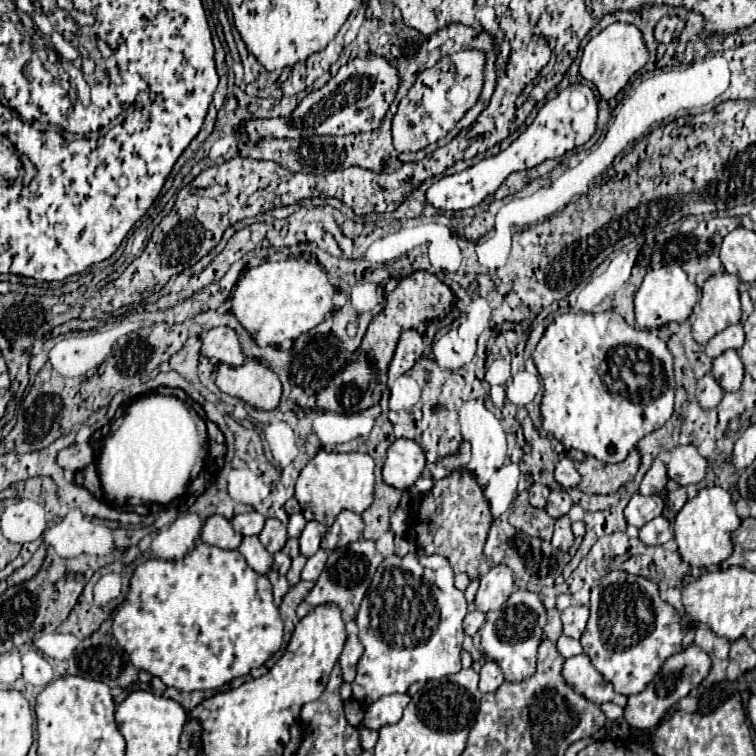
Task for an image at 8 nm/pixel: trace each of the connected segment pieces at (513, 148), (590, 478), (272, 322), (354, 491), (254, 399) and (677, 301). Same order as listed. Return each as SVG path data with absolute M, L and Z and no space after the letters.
M567 87L559 91L555 99L545 103L545 107L537 113L535 121L505 151L497 153L495 157L487 157L465 171L441 177L427 189L425 199L429 205L441 211L461 211L475 207L487 195L493 195L499 189L499 185L509 177L509 173L531 169L543 163L545 159L561 157L563 153L585 145L595 133L595 123L597 123L597 99L591 87Z
M635 449L619 465L609 465L595 457L587 457L583 463L577 463L577 471L581 475L579 489L583 493L599 493L599 495L615 493L621 485L625 485L635 477L639 463L641 455Z
M277 255L241 275L231 297L231 311L255 337L259 347L281 345L285 339L297 339L317 327L329 313L333 313L335 291L327 271L317 261L299 261L293 256Z
M319 451L301 471L295 483L295 499L307 521L319 521L327 527L335 521L341 509L363 513L373 503L373 457L367 453L327 453Z
M259 361L239 367L221 363L217 369L217 387L233 397L247 401L257 409L275 409L281 401L279 377Z
M670 263L659 269L651 269L645 275L635 295L635 317L639 327L659 329L671 321L677 321L677 323L687 321L695 303L697 303L697 285L687 279L687 273L677 263Z

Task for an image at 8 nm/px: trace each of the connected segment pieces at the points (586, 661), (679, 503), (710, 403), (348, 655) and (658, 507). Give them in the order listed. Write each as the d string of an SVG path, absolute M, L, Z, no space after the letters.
M581 653L577 657L565 659L563 665L563 677L567 679L569 685L575 687L581 695L591 699L593 703L605 703L613 701L613 687L603 679L603 675L593 667L591 659Z
M669 481L667 483L667 507L669 507L669 521L675 519L675 515L681 511L681 507L685 505L687 501L687 493L685 493L685 487L675 483L675 481Z
M707 373L703 379L697 381L697 401L703 409L711 409L711 407L719 405L723 395L725 395L725 391L721 389L721 385L715 381L715 377L711 373Z
M349 635L347 643L345 643L345 649L343 649L341 657L339 657L339 665L343 669L343 681L345 683L351 683L355 679L357 663L359 663L361 655L363 655L363 645L361 645L359 637L357 635Z
M633 495L625 507L625 519L629 525L641 529L645 523L659 517L661 511L663 511L663 499L659 495L651 495L651 497Z

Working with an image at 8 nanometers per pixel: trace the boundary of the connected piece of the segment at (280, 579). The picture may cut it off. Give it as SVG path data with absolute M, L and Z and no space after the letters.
M269 571L269 573L267 573L267 577L269 577L271 585L273 585L273 595L275 595L275 603L279 605L279 603L281 603L281 599L285 597L285 593L289 591L289 583L287 583L287 579L285 579L283 575L279 575L277 571Z

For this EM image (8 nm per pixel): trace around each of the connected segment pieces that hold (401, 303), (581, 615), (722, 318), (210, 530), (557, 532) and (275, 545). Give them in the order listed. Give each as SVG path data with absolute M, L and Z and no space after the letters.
M415 271L409 277L403 277L397 289L389 293L385 309L369 323L367 333L357 349L357 359L339 375L335 375L335 379L317 395L317 407L335 413L359 413L377 405L387 387L387 367L393 359L401 333L407 329L417 329L421 323L429 325L431 321L441 321L455 307L455 303L455 293L433 273Z
M567 607L561 611L561 621L563 621L563 633L573 639L581 639L585 625L589 619L589 607Z
M725 271L715 273L703 285L701 311L693 323L693 339L699 345L707 345L717 333L741 321L739 303L739 279Z
M211 515L201 531L201 541L221 547L221 549L237 549L241 543L243 535L239 535L233 527L231 521L227 521L223 515Z
M567 515L559 517L555 521L554 533L551 539L551 545L553 549L561 551L561 553L567 553L569 547L573 545L573 531L571 531L571 521Z
M267 519L263 531L259 533L259 539L265 545L265 549L273 555L283 549L287 541L287 527L279 519Z

